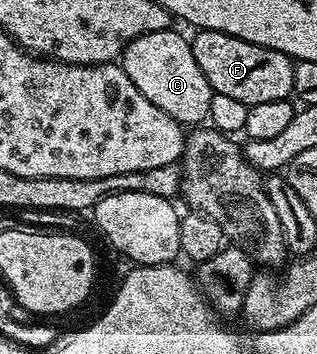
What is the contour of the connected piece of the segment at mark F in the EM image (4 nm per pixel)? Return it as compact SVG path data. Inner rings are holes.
M200 29L190 38L193 59L201 67L205 79L209 79L212 94L229 95L247 105L273 103L276 99L288 100L294 94L293 67L295 61L273 47L261 47L257 43L245 43L225 31Z

